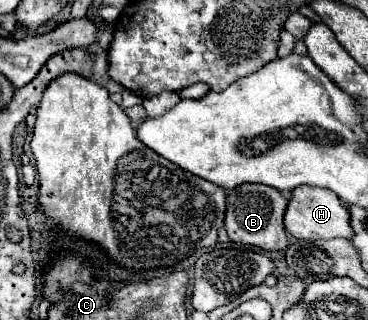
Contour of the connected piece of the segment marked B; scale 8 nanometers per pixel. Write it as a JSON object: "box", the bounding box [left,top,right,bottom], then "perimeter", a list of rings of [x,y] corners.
{"box":[224,183,288,251],"perimeter":[[[256,183],[240,185],[228,193],[224,229],[228,231],[228,237],[234,243],[260,247],[266,251],[282,251],[288,247],[288,237],[286,237],[286,229],[282,223],[286,205],[288,205],[288,199],[280,191],[268,185],[256,185]]]}

